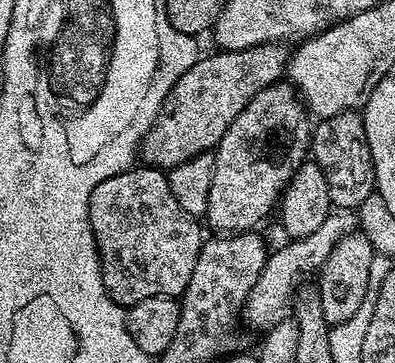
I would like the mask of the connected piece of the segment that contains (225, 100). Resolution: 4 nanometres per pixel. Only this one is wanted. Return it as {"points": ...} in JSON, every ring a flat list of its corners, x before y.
{"points":[[263,43,245,51,217,50,216,55,205,54,196,60,182,77,170,89,166,101,160,107,160,116,150,125,144,140,138,144,138,155,147,166,171,169,182,165,182,161,190,161,190,157,198,157,198,153,212,151,222,141,222,133,230,129,230,121,246,109,246,105,254,96,270,85,281,82,285,78,290,51,284,43]]}

